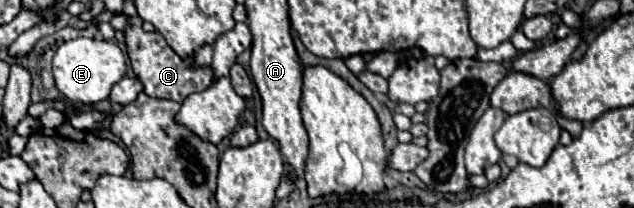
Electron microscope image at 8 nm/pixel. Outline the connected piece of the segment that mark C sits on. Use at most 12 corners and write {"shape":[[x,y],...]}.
{"shape":[[139,17],[125,29],[131,67],[149,97],[183,103],[213,81]]}

